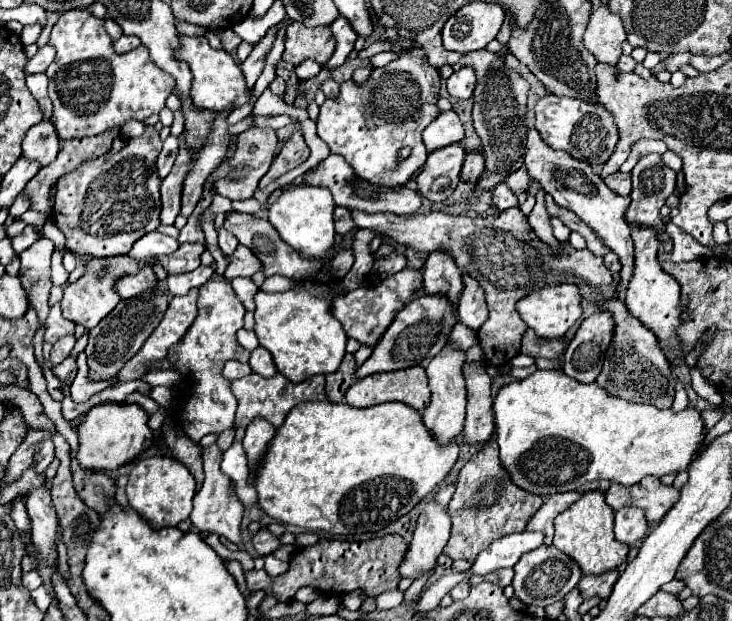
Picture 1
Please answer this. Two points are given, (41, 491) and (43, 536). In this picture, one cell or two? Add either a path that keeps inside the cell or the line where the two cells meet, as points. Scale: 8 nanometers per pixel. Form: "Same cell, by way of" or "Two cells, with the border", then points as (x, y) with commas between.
Same cell, by way of (35, 502), (44, 524)

